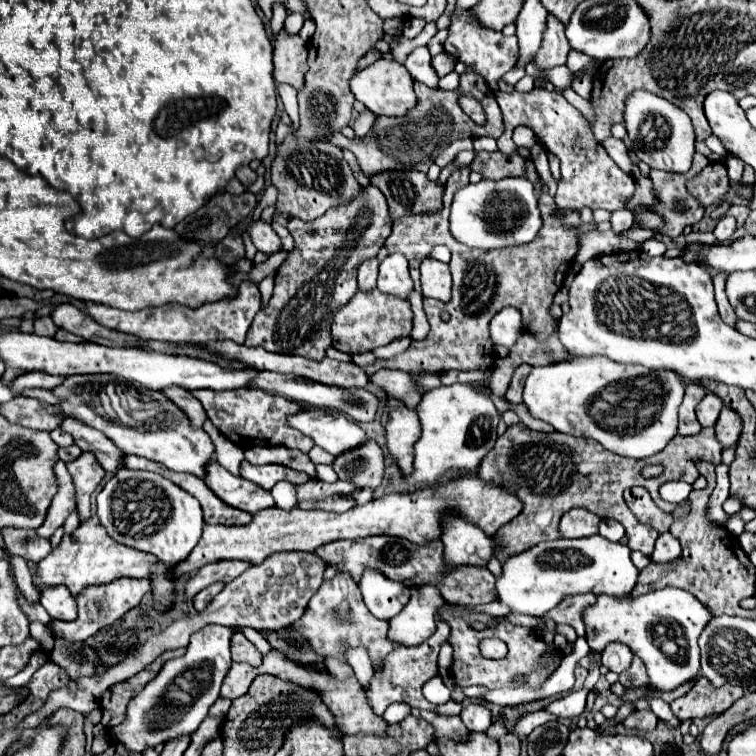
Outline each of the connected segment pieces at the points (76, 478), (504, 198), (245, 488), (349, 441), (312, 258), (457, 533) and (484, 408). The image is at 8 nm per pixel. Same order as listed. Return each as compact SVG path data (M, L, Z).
M83 453L79 459L67 463L67 469L73 475L73 483L77 489L79 519L87 519L91 515L91 493L105 477L105 469L99 465L93 453Z
M507 177L499 181L481 179L479 183L469 183L453 197L449 231L459 243L479 249L503 249L531 243L541 229L537 199L533 183L525 177Z
M215 461L207 467L205 483L209 485L209 489L213 489L213 493L221 501L225 501L227 505L231 505L235 509L247 511L251 515L255 515L261 509L275 507L275 501L269 491L261 489L259 485L255 485L243 477L231 475L227 469L223 469Z
M309 407L293 415L289 425L311 437L315 445L329 451L331 455L343 455L367 443L365 431L343 413L335 415L325 409Z
M373 185L361 187L361 193L355 195L349 203L329 209L323 217L307 223L297 217L291 217L287 223L289 233L295 239L295 247L289 251L289 257L277 269L275 291L267 307L263 307L247 333L247 347L265 347L271 353L283 355L301 355L313 361L321 361L325 351L331 347L331 317L357 293L357 267L363 259L371 259L385 245L385 239L391 233L391 217L387 211L387 201L379 189Z
M455 511L443 513L443 535L441 541L445 545L443 561L447 567L457 569L461 565L479 565L487 567L487 563L495 557L495 541L485 535L477 525L469 523Z
M455 383L449 387L441 385L439 389L427 391L415 409L423 433L415 443L415 471L403 477L405 483L423 483L427 487L435 487L451 467L475 475L479 463L495 445L497 425L501 419L489 393L471 383Z

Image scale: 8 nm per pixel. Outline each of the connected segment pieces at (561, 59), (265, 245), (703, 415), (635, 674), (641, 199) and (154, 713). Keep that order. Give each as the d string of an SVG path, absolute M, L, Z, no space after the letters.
M549 13L547 29L543 33L543 41L541 41L541 49L535 57L535 65L539 69L565 65L567 55L569 55L569 49L567 49L567 39L563 37L563 23L555 15Z
M249 221L249 227L247 227L247 233L253 241L253 245L257 247L257 251L263 251L263 253L275 253L281 249L281 241L277 237L277 233L271 229L269 223L265 221Z
M707 393L707 395L703 397L703 401L697 405L697 419L699 419L701 427L711 427L711 425L715 425L721 407L723 407L721 399L719 399L715 393Z
M633 657L631 667L621 673L621 685L629 689L629 687L645 687L647 683L649 683L649 677L647 677L645 665L639 661L639 657Z
M641 177L636 181L636 189L633 197L625 201L627 209L635 209L639 205L651 205L653 203L653 184L648 177Z
M207 625L195 633L187 645L187 653L183 657L169 659L157 677L129 701L123 723L111 729L111 739L131 753L143 753L147 747L155 749L171 739L193 735L201 721L209 715L211 705L217 701L221 681L231 667L231 635L233 631L223 625Z

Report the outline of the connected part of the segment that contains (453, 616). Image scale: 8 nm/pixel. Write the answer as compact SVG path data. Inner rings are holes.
M451 607L451 609L443 609L443 611L441 611L441 613L439 613L439 617L441 617L441 621L445 621L445 623L447 623L447 625L449 625L449 627L451 627L451 635L449 635L449 643L451 643L451 647L453 647L453 665L451 665L451 679L453 679L453 681L455 681L455 683L457 683L457 685L463 685L463 687L467 687L467 685L485 685L485 687L487 687L487 689L495 689L495 687L499 687L499 685L509 685L509 683L511 683L511 681L515 681L515 679L517 679L517 677L521 677L521 685L531 685L531 687L541 687L541 683L543 683L543 681L545 681L545 679L547 679L547 677L549 677L549 675L551 675L551 673L553 673L553 671L555 671L555 669L557 669L557 667L559 667L559 663L561 663L561 653L559 653L559 651L555 651L555 649L553 649L553 647L549 647L549 645L547 645L547 643L545 643L545 641L543 641L543 639L541 639L541 635L539 635L539 631L537 631L537 629L527 629L527 627L521 627L521 625L513 625L513 623L509 623L509 621L495 621L495 617L491 617L491 615L487 615L487 613L475 613L475 611L467 611L467 609L465 609L465 607ZM471 621L483 621L483 623L485 623L485 631L475 631L475 629L471 629L471 627L469 627L469 623L471 623ZM485 637L497 637L497 639L501 639L501 641L505 641L505 643L507 643L507 649L509 649L509 651L507 651L507 655L505 655L505 657L503 657L503 659L499 659L499 661L495 661L495 659L485 659L485 657L483 657L483 655L481 655L481 653L479 653L479 643L481 643L481 639L485 639ZM549 649L553 649L553 653L555 653L555 659L553 659L553 663L543 663L543 661L541 661L541 657L543 657L543 655L545 655L545 653L547 653L547 651L549 651Z

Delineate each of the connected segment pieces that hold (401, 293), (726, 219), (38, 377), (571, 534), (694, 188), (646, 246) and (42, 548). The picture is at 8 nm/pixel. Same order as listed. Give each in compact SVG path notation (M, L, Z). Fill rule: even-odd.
M391 253L381 261L377 287L383 293L391 293L395 297L407 299L407 293L413 289L413 281L409 275L407 257L403 253Z
M723 215L723 217L719 219L713 235L715 235L719 241L725 241L725 239L729 239L729 237L733 235L733 231L735 231L735 217Z
M31 371L31 373L25 373L25 375L19 375L13 379L13 389L19 393L19 389L33 389L33 387L39 387L39 389L55 389L57 385L61 385L65 379L59 377L59 375L49 375L49 373L43 373L43 371Z
M571 509L563 515L559 529L561 529L561 535L569 539L591 537L597 533L599 521L601 519L595 517L595 513L587 513L585 509Z
M709 163L705 169L687 181L689 193L705 207L719 203L731 189L727 169L723 163Z
M655 239L645 241L645 243L641 245L641 249L643 249L645 253L649 253L651 257L655 257L655 255L663 255L663 253L667 251L667 247L665 247L661 241L655 241Z
M3 527L1 529L3 541L7 545L7 549L13 555L19 555L27 561L41 561L43 557L47 557L51 553L51 543L45 537L39 537L37 531L33 529L17 529L17 527Z

